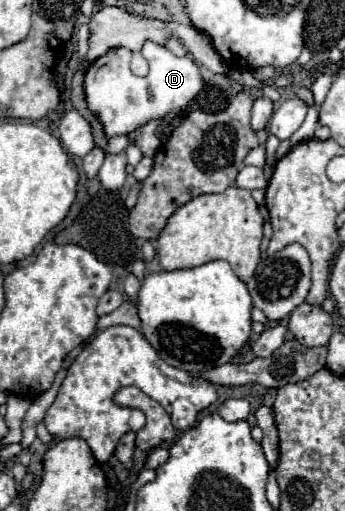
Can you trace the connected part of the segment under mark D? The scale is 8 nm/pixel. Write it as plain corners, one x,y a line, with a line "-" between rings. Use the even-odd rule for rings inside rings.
145,41
141,53
149,63
147,77
131,73
129,63
133,53
123,47
107,51
103,57
93,61
85,73
87,105
103,123
107,137
129,135
151,119
163,119
169,113
185,111
205,87
201,69
191,57
177,57
167,47
153,41

